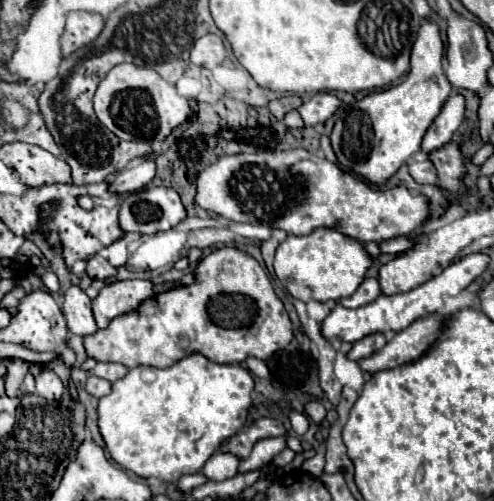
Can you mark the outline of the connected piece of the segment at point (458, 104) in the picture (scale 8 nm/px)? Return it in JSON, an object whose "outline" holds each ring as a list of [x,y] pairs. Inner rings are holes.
{"outline":[[[452,94],[444,102],[438,118],[432,122],[432,126],[424,134],[420,150],[424,154],[430,154],[430,152],[446,146],[452,140],[454,132],[460,128],[462,120],[464,120],[464,98],[460,94]]]}

